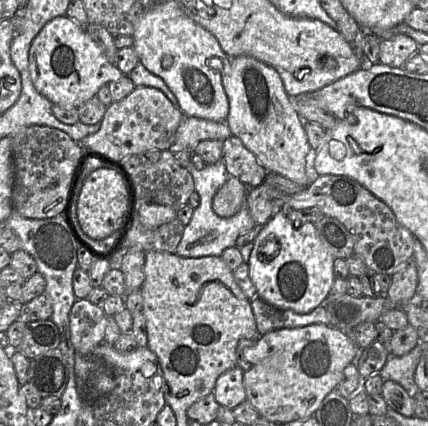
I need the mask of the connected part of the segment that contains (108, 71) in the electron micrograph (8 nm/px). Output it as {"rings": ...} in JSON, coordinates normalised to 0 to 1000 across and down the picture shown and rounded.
{"rings":[[[159,38],[114,49],[77,94],[68,117],[68,176],[84,211],[124,246],[182,254],[220,228],[241,200],[290,178],[241,129],[231,108]]]}

